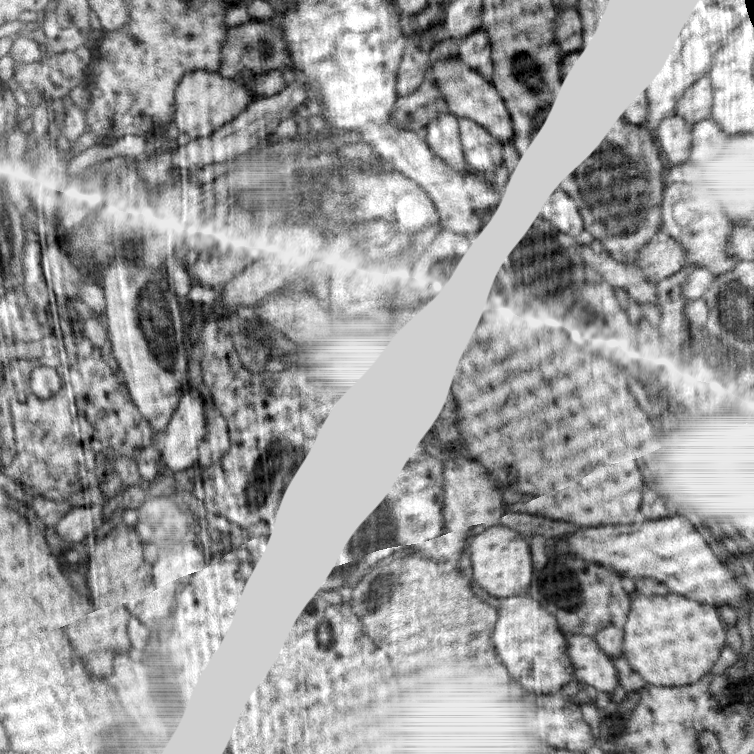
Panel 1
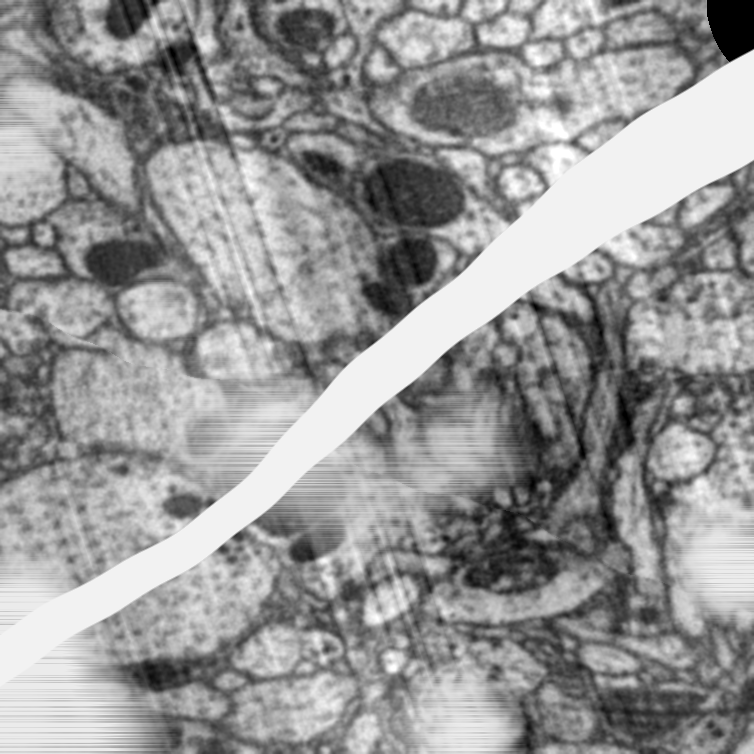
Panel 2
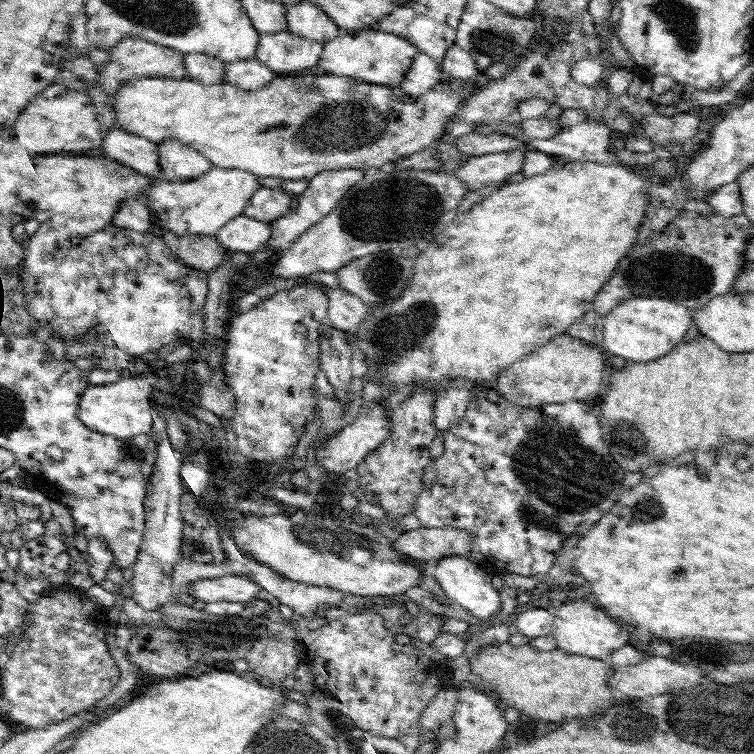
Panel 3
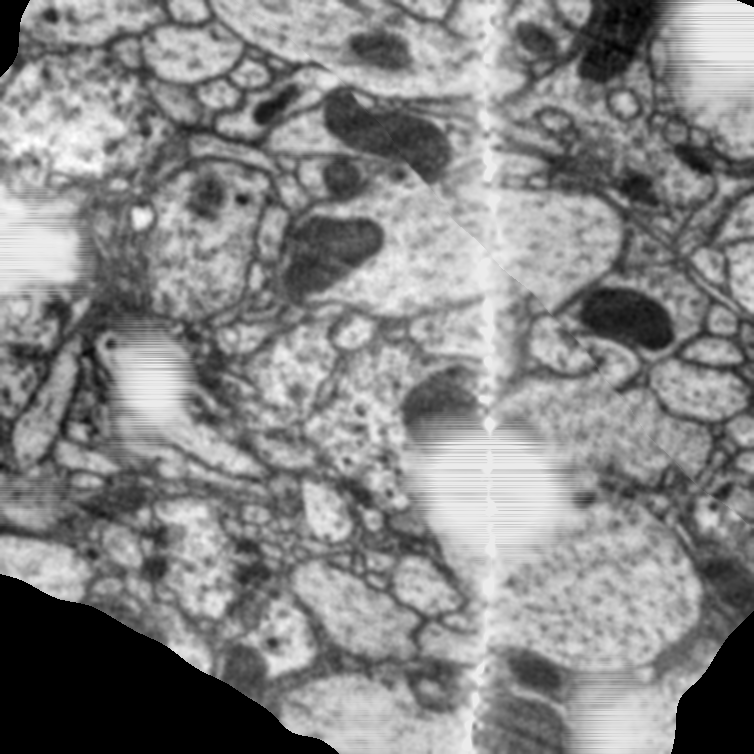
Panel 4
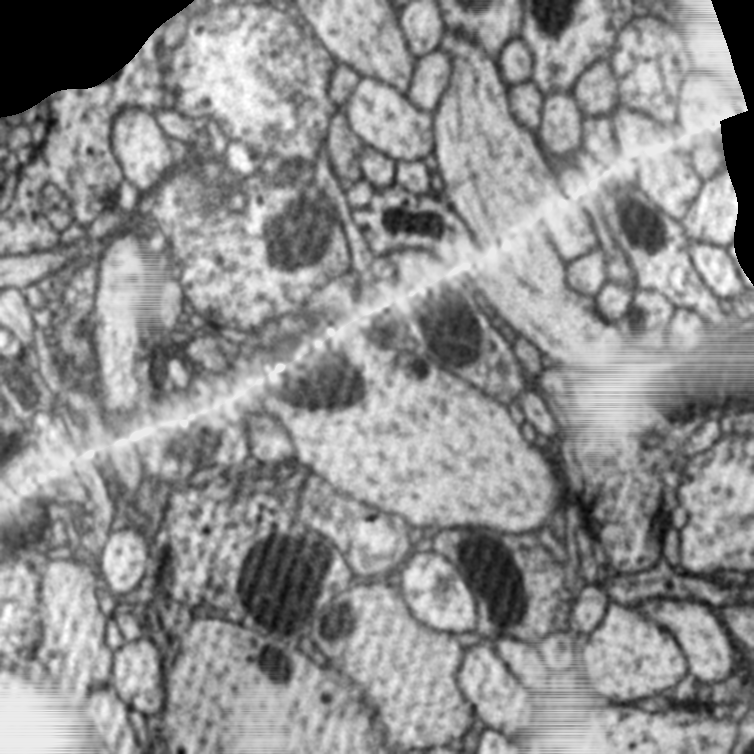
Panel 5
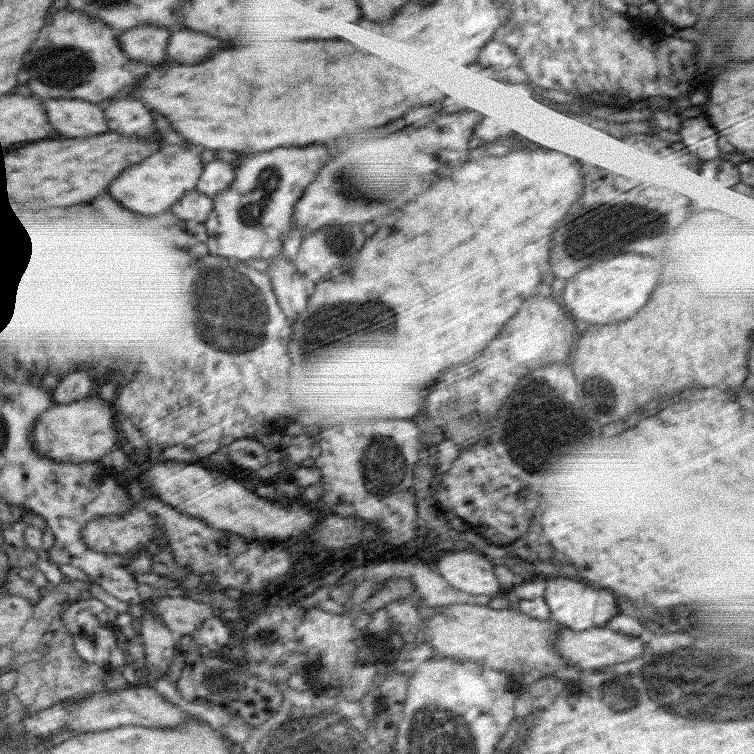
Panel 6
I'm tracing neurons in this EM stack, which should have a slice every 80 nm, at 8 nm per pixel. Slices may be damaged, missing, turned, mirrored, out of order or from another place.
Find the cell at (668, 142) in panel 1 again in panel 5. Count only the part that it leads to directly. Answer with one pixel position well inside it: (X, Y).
(560, 128)

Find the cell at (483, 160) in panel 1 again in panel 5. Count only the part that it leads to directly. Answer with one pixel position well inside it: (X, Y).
(415, 174)

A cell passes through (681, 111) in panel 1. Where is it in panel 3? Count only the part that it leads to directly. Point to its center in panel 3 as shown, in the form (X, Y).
(266, 15)

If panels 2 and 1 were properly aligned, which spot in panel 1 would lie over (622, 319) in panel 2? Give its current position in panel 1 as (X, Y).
(381, 114)

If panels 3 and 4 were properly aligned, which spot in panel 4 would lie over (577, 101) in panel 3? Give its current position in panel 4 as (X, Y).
(604, 129)

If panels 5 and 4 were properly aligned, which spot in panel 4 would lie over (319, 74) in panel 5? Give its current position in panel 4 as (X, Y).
(105, 67)

